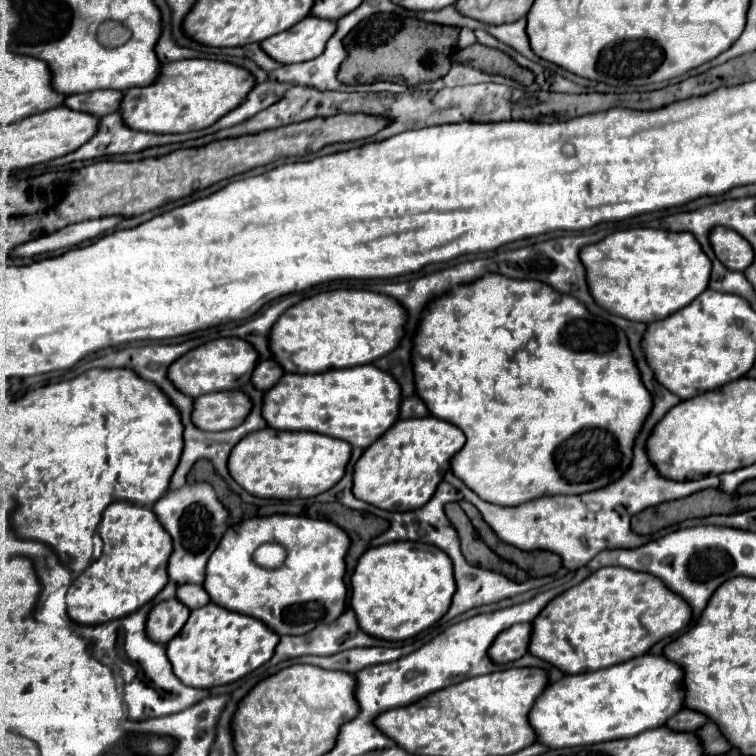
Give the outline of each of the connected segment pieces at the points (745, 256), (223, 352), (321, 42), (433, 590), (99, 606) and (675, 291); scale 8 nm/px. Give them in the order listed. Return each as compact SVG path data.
M715 228L711 232L711 246L721 264L729 270L743 272L753 262L753 248L749 248L749 242L729 228Z
M217 338L207 344L201 344L195 350L189 350L185 356L175 360L169 366L169 378L181 392L185 392L191 398L199 398L209 392L221 392L221 390L241 390L253 376L253 370L257 366L259 352L241 338Z
M307 16L293 28L271 36L261 46L277 62L295 64L301 60L317 58L325 50L325 44L335 34L335 30L337 24L333 20Z
M389 542L377 548L369 548L359 558L359 564L351 576L351 608L357 610L357 620L361 628L365 628L369 636L377 636L389 642L413 638L419 632L433 626L449 610L453 594L455 578L449 556L437 546L423 542Z
M131 502L109 504L103 512L99 534L105 544L101 558L77 576L67 592L67 614L77 624L101 624L123 618L153 600L169 582L167 562L173 552L171 536L149 506Z
M631 228L581 250L589 292L611 314L635 322L663 320L691 304L709 286L711 260L691 232Z

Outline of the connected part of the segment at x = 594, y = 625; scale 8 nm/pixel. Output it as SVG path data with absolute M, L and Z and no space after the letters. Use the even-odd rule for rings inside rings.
M607 566L595 570L581 584L559 594L541 610L541 614L533 620L533 642L529 644L529 652L557 666L565 674L581 674L587 670L591 672L609 668L613 664L641 656L649 652L651 646L657 644L659 640L675 636L681 630L685 630L691 624L691 620L693 620L691 606L679 594L669 590L657 576L627 570L623 566Z

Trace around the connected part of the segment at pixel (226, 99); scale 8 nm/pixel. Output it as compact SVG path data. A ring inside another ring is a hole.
M205 58L167 62L163 64L161 78L157 82L125 92L121 116L129 128L143 132L175 134L203 130L243 104L253 88L255 76L249 70L229 62Z

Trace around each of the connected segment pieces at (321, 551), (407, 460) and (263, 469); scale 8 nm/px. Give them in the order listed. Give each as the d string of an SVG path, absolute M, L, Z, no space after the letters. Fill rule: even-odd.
M273 514L263 518L249 518L227 528L225 536L221 538L221 544L217 546L217 550L207 562L207 578L203 582L203 588L209 592L211 602L227 610L237 610L241 614L253 616L265 622L279 636L285 634L299 636L311 632L319 624L331 624L345 610L347 586L343 578L345 578L345 556L349 544L351 540L345 534L345 530L341 530L337 524L329 520L295 516L295 514ZM263 542L279 542L287 548L287 560L279 570L263 570L253 564L251 554Z
M435 416L397 420L381 440L371 444L355 464L353 494L383 510L403 512L421 508L431 500L439 482L451 468L451 458L463 448L465 434L451 422Z
M263 428L245 436L229 456L229 472L235 482L259 498L313 498L333 488L345 474L351 444L317 432L283 432Z

